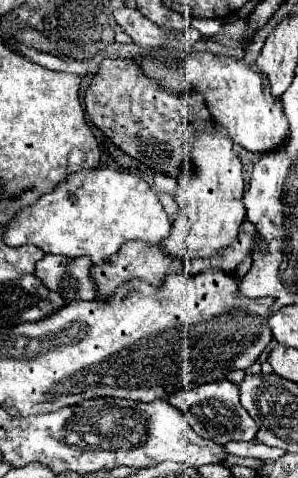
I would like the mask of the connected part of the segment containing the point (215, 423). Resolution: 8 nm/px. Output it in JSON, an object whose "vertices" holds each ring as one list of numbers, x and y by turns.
{"vertices":[[219,380,211,384,203,384,185,392,175,392,169,396,169,404,181,410,189,422,189,426,203,438,213,440,217,444,227,444,233,440,251,442,257,434,257,424,249,416,249,412,239,402,239,386,229,380]]}

